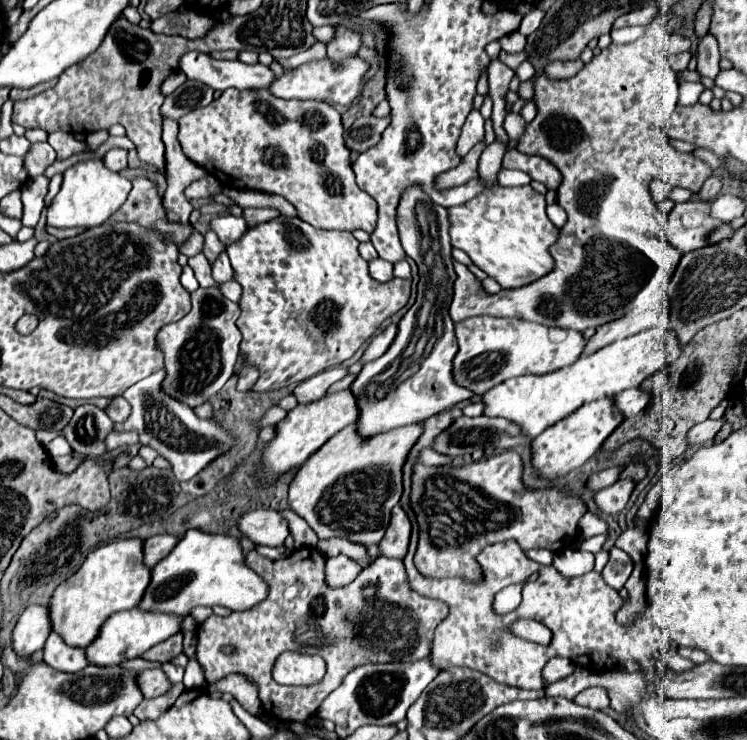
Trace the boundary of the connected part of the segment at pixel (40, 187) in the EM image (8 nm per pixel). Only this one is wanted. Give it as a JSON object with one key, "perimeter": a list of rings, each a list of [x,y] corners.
{"perimeter":[[[45,176],[29,178],[23,192],[23,224],[25,226],[35,226],[39,222],[41,210],[45,208],[45,196],[49,192],[49,180]]]}

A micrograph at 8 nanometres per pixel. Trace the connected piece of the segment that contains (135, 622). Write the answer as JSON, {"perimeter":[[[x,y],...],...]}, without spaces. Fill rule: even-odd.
{"perimeter":[[[139,608],[117,612],[105,620],[95,642],[85,648],[85,656],[89,656],[89,664],[99,664],[99,666],[121,664],[123,660],[137,658],[143,652],[147,652],[151,646],[155,646],[155,644],[167,640],[169,636],[177,634],[181,630],[179,624],[181,624],[181,616],[173,616],[173,614],[143,612]]]}

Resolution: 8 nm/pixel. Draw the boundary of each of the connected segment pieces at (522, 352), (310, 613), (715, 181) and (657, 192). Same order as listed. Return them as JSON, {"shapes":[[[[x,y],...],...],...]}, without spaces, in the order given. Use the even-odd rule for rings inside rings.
{"shapes":[[[[477,316],[455,324],[455,336],[459,342],[459,352],[453,358],[453,378],[457,384],[479,396],[507,378],[523,374],[549,374],[569,366],[581,356],[583,346],[587,344],[583,334],[577,330],[559,330],[521,318],[493,316]]],[[[299,548],[293,550],[291,556],[281,558],[281,560],[269,560],[261,554],[257,554],[255,550],[251,550],[245,558],[245,564],[259,574],[267,586],[269,586],[269,594],[263,602],[255,604],[249,610],[243,612],[233,612],[229,616],[211,616],[207,618],[203,624],[197,629],[197,660],[201,662],[201,666],[205,668],[205,678],[207,682],[215,682],[231,672],[239,672],[239,674],[247,674],[251,680],[255,680],[259,684],[259,700],[263,706],[265,716],[279,720],[279,722],[307,722],[311,716],[317,714],[317,708],[321,706],[321,702],[325,700],[325,696],[329,696],[329,692],[333,692],[333,688],[337,688],[341,684],[341,680],[357,666],[367,664],[367,662],[393,662],[393,660],[409,660],[409,662],[417,662],[423,658],[431,656],[431,646],[433,646],[433,632],[437,628],[437,624],[441,624],[441,620],[445,620],[447,616],[447,604],[441,600],[431,600],[431,598],[421,598],[419,604],[419,596],[415,592],[411,592],[409,596],[409,582],[407,578],[395,580],[395,602],[391,604],[399,604],[405,606],[407,610],[411,610],[411,616],[417,620],[417,642],[411,646],[411,650],[401,652],[397,656],[385,652],[383,648],[377,646],[367,646],[363,644],[363,648],[357,644],[355,632],[353,632],[353,614],[357,614],[357,608],[361,608],[361,598],[363,598],[363,586],[367,584],[365,580],[355,580],[345,588],[327,588],[325,586],[325,574],[323,574],[323,566],[325,566],[325,556],[321,556],[321,552],[317,552],[315,548]],[[231,644],[235,648],[235,652],[231,656],[221,652],[221,646]],[[281,652],[301,652],[301,654],[319,654],[325,664],[327,664],[327,674],[321,682],[311,684],[311,686],[281,686],[273,680],[271,676],[271,662],[277,662],[277,656]]],[[[713,174],[711,178],[705,180],[705,184],[701,186],[701,190],[697,192],[697,198],[703,200],[703,202],[711,202],[719,194],[719,190],[721,190],[721,176]]],[[[651,182],[651,194],[653,194],[655,202],[665,200],[667,194],[669,194],[669,184],[665,184],[665,182]]]]}

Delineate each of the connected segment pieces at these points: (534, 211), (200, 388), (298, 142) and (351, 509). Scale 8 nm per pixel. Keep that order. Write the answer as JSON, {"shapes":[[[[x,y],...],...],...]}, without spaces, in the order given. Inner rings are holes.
{"shapes":[[[[531,186],[485,188],[467,204],[449,208],[453,248],[465,250],[471,260],[495,278],[501,288],[519,288],[553,268],[549,246],[557,240],[559,228],[545,214],[545,196]]],[[[219,286],[195,290],[191,294],[191,302],[191,312],[179,322],[161,328],[157,342],[165,354],[167,378],[163,380],[163,390],[195,408],[217,394],[233,374],[233,364],[241,344],[241,332],[235,324],[239,318],[239,306],[227,300],[221,294]]],[[[237,88],[225,90],[209,106],[195,108],[179,120],[179,140],[183,152],[195,164],[213,174],[223,186],[279,194],[287,198],[295,206],[297,214],[315,228],[349,232],[361,228],[371,234],[377,224],[377,202],[357,188],[351,168],[351,152],[345,148],[343,134],[345,128],[339,112],[327,102],[283,100],[271,92],[241,92]]],[[[349,424],[349,428],[343,428],[337,436],[333,436],[333,440],[329,440],[329,444],[321,448],[321,452],[309,456],[309,460],[299,468],[293,482],[289,484],[289,508],[317,532],[319,540],[345,538],[353,540],[355,544],[363,544],[365,548],[377,544],[389,526],[393,506],[397,506],[401,498],[401,466],[419,434],[421,426],[413,424],[363,440],[357,436],[355,424]]]]}

